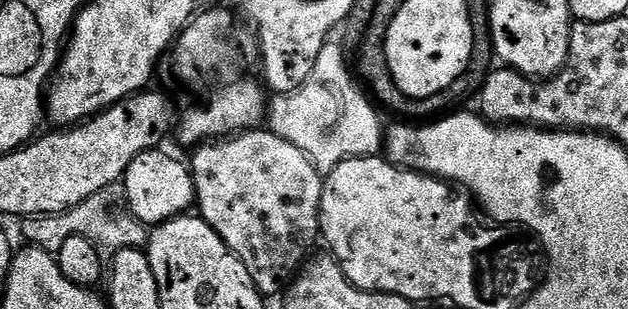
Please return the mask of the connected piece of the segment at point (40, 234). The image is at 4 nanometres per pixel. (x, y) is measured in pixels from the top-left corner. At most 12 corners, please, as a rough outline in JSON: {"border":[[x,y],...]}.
{"border":[[110,185],[68,212],[29,222],[35,248],[58,254],[87,238],[104,263],[142,249],[149,230],[110,210],[124,197]]}

